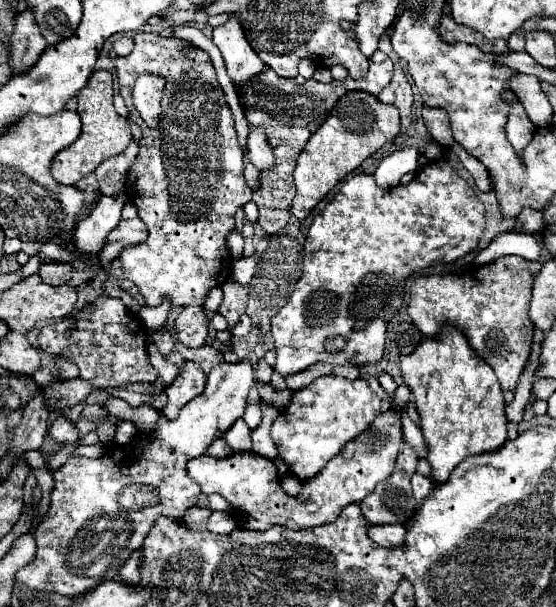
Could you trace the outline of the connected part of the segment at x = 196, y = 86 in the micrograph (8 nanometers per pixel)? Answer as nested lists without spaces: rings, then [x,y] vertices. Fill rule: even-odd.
[[[138,32],[134,36],[134,50],[124,58],[116,58],[114,66],[120,80],[120,94],[126,102],[126,108],[132,120],[142,130],[140,152],[128,170],[126,186],[128,186],[128,196],[136,204],[138,216],[146,224],[149,233],[148,240],[144,244],[122,250],[120,262],[124,268],[124,276],[140,288],[148,306],[159,306],[164,296],[168,296],[171,308],[182,307],[183,310],[176,322],[178,340],[190,348],[198,348],[206,344],[206,336],[208,336],[208,318],[204,314],[204,300],[210,288],[222,286],[232,272],[230,266],[232,256],[230,250],[226,248],[226,236],[234,228],[234,214],[242,204],[252,200],[252,192],[246,186],[246,180],[242,176],[244,152],[236,138],[234,118],[226,104],[224,92],[218,84],[210,54],[190,46],[186,40],[162,38],[158,34]],[[144,72],[162,76],[166,80],[160,122],[156,128],[148,128],[132,104],[133,84]]]

